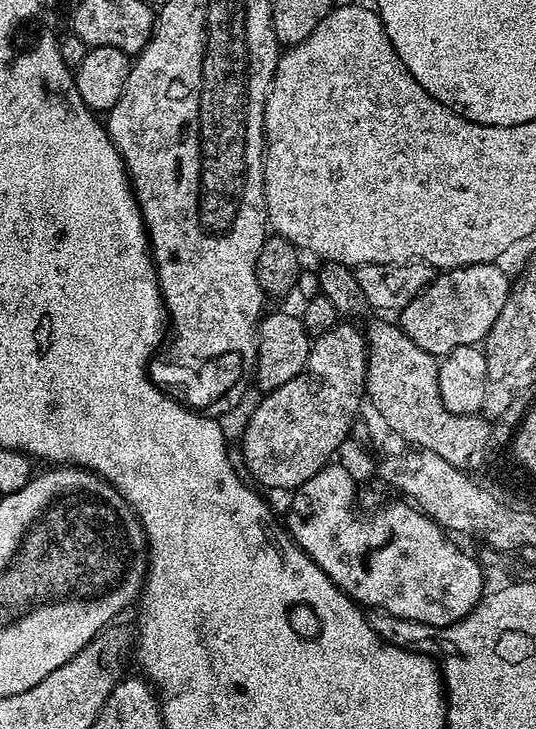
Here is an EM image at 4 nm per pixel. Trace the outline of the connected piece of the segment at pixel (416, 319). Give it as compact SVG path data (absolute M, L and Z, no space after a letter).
M499 263L475 264L465 268L450 268L433 275L432 280L425 286L408 305L398 313L398 325L408 335L410 342L422 346L434 357L450 354L458 346L479 345L488 331L498 322L498 314L502 314L502 306L506 306L506 298L510 291L510 276L500 269Z

